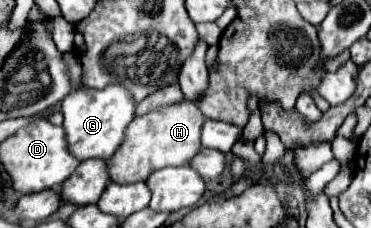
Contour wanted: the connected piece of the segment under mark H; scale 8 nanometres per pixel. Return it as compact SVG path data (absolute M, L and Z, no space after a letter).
M190 102L164 106L134 118L126 128L126 136L118 152L114 152L114 156L108 160L110 180L118 184L144 182L158 168L188 164L202 146L200 144L202 124L204 124L204 114L198 110L198 106Z

